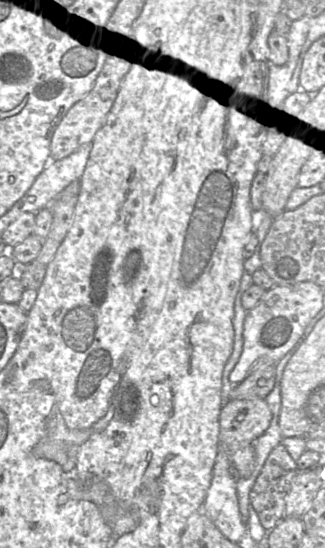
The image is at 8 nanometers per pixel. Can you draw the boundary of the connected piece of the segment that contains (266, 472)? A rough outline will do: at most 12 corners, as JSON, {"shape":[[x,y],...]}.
{"shape":[[279,444],[250,492],[266,530],[285,517],[298,471]]}

